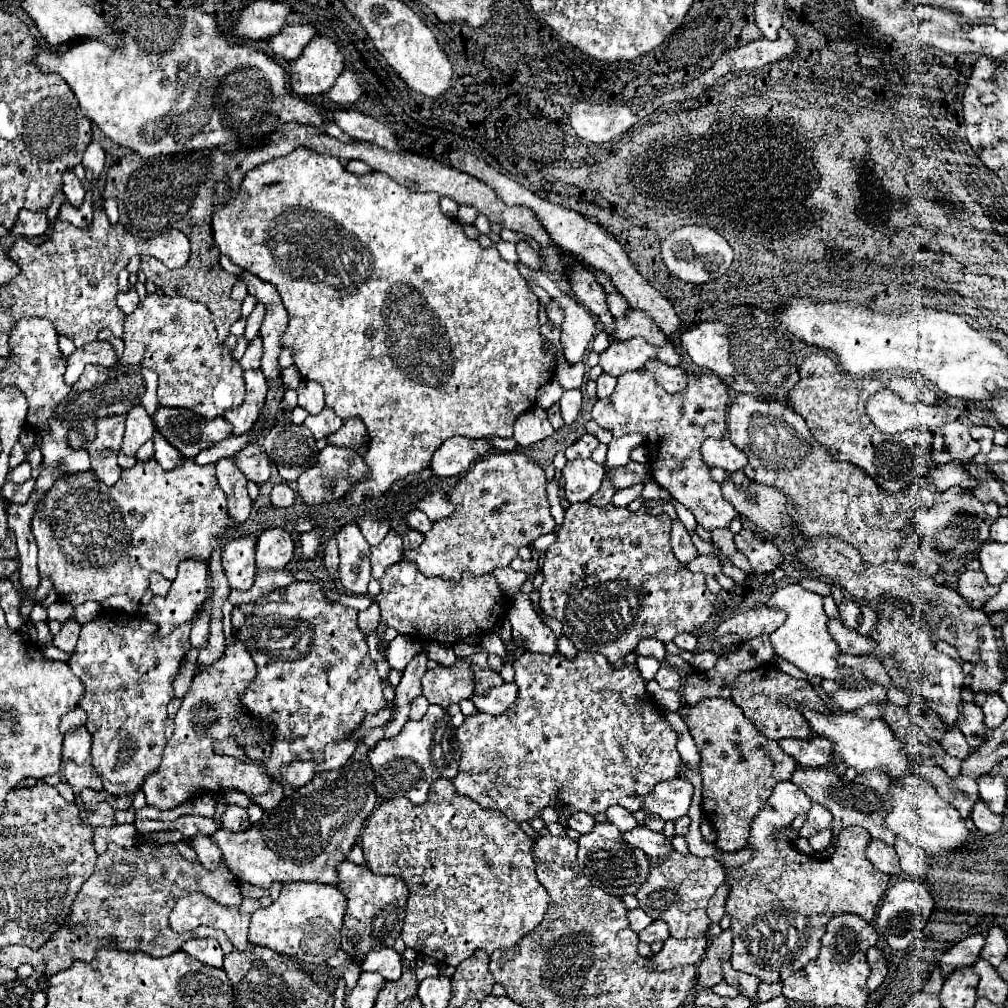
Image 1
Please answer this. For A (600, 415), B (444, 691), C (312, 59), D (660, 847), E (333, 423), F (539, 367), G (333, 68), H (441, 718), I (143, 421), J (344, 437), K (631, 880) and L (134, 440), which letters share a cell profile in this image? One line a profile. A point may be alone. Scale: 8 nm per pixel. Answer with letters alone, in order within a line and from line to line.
A
B
C G
D
E
F
H
I L
J
K

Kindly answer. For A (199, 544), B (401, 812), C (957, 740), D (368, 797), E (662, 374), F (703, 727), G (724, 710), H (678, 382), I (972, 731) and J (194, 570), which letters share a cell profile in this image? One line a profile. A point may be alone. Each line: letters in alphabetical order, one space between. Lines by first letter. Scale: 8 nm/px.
A
B
C
D
E H
F G
I
J

